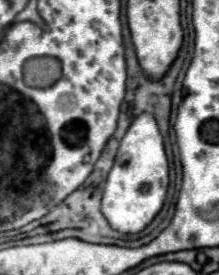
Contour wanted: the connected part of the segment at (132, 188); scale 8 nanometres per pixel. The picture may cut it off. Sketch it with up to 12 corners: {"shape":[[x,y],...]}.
{"shape":[[151,114],[133,120],[101,212],[121,234],[159,214],[169,186]]}

